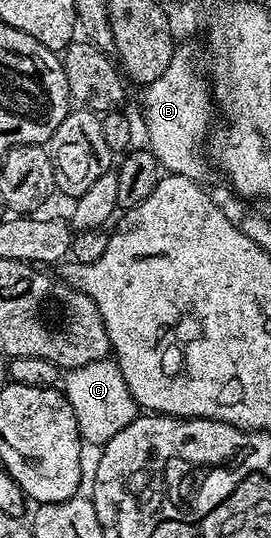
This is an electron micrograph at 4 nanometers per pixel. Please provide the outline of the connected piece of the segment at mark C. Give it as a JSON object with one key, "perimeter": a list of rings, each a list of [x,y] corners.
{"perimeter":[[[102,358],[93,364],[66,371],[61,389],[73,408],[73,416],[77,416],[79,437],[88,447],[102,448],[121,432],[121,428],[129,428],[129,424],[140,417],[141,407],[129,392],[129,384],[125,384],[125,376],[121,376],[121,368],[114,360]]]}

